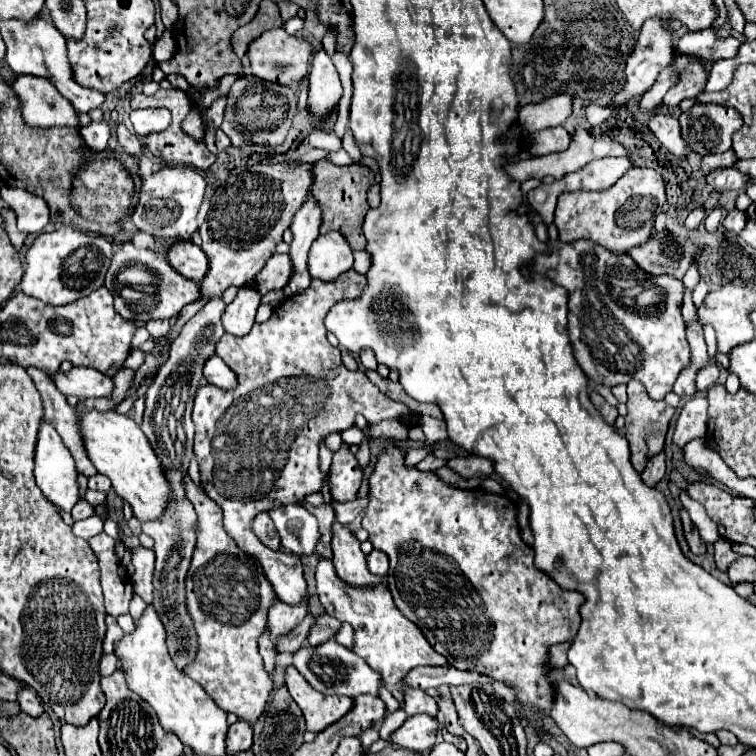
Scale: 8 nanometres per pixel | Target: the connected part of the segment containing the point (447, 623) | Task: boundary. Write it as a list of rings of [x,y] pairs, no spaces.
[[[387,442],[387,446],[381,450],[377,464],[373,468],[373,474],[369,478],[369,506],[367,512],[361,520],[361,526],[369,532],[369,540],[373,548],[385,552],[389,556],[389,574],[387,574],[387,588],[393,594],[393,600],[397,608],[401,610],[403,616],[407,616],[411,622],[415,622],[421,632],[425,634],[427,642],[431,648],[447,658],[451,666],[457,666],[459,670],[477,670],[481,674],[487,674],[499,682],[505,682],[517,692],[519,702],[529,710],[537,708],[539,712],[547,712],[553,706],[553,686],[547,680],[547,648],[559,642],[569,642],[577,636],[577,630],[581,626],[581,616],[579,616],[579,606],[585,602],[577,590],[561,590],[557,582],[553,582],[551,576],[547,576],[543,570],[537,570],[535,558],[533,558],[533,548],[527,546],[521,540],[519,534],[519,524],[517,524],[517,506],[515,502],[505,496],[505,494],[493,494],[485,492],[483,488],[475,490],[461,490],[455,486],[445,484],[435,472],[423,472],[417,470],[417,466],[405,466],[405,454],[399,448],[397,442]]]

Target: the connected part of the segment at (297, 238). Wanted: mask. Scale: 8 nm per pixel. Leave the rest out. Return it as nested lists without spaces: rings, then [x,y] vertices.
[[[309,198],[293,216],[293,242],[289,256],[293,258],[293,278],[289,278],[287,286],[283,288],[285,296],[301,294],[309,282],[311,276],[307,272],[307,254],[313,244],[313,240],[319,236],[319,226],[321,226],[321,210],[315,198]]]

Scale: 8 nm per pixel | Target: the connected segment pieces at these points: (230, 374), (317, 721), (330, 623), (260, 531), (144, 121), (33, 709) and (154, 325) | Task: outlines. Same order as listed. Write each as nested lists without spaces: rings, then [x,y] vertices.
[[[211,356],[205,362],[203,368],[203,376],[207,378],[209,384],[221,388],[221,390],[233,390],[237,386],[237,376],[235,372],[219,358],[219,356]]]
[[[295,666],[287,668],[285,682],[287,682],[289,694],[293,696],[293,700],[297,702],[297,706],[301,708],[305,716],[305,722],[307,722],[305,728],[309,732],[319,734],[321,730],[325,730],[325,726],[331,726],[331,722],[337,722],[341,716],[345,716],[353,708],[353,698],[327,696],[313,690],[313,686],[309,686],[305,678],[301,678]]]
[[[327,614],[315,616],[315,618],[317,618],[317,622],[313,622],[313,630],[309,630],[309,638],[307,638],[307,642],[311,646],[317,646],[317,644],[323,644],[323,642],[331,640],[333,634],[341,626],[341,622],[337,622],[335,618],[329,618]]]
[[[261,512],[261,514],[255,518],[253,530],[255,530],[257,538],[259,538],[267,548],[273,548],[273,550],[279,550],[279,548],[281,548],[279,538],[277,538],[277,528],[273,526],[273,520],[269,518],[267,512]]]
[[[147,108],[147,110],[133,110],[131,122],[137,136],[147,136],[151,132],[161,132],[169,126],[171,114],[165,108]]]
[[[23,688],[19,692],[19,704],[21,704],[21,710],[31,714],[31,716],[41,716],[45,714],[45,706],[43,702],[39,700],[39,696],[31,690],[31,688]]]
[[[168,319],[164,320],[149,320],[147,324],[145,324],[145,328],[149,330],[149,334],[153,336],[153,338],[161,338],[161,336],[165,336],[167,332],[169,332],[169,322]]]

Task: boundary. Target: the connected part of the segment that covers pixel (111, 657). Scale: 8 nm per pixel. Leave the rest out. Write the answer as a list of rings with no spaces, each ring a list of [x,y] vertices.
[[[103,654],[101,664],[99,664],[99,674],[101,676],[111,676],[117,670],[117,658],[115,654]]]

